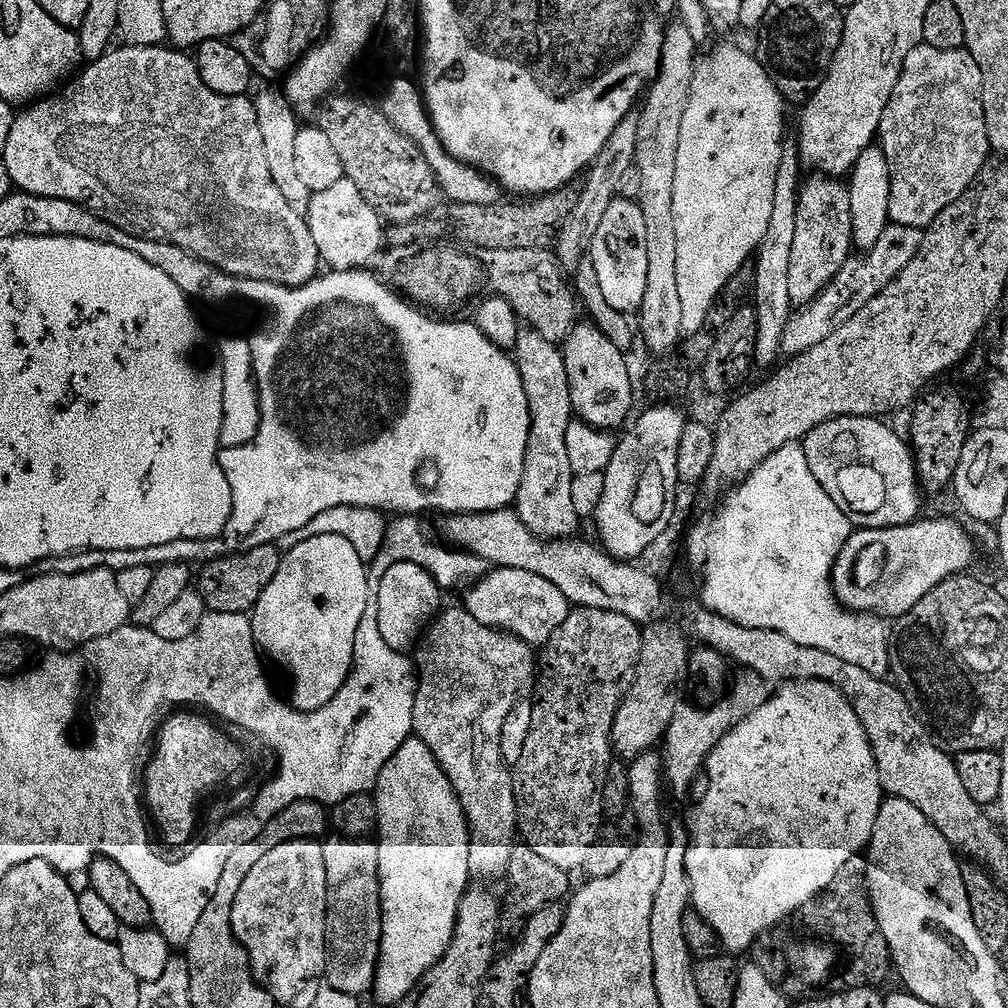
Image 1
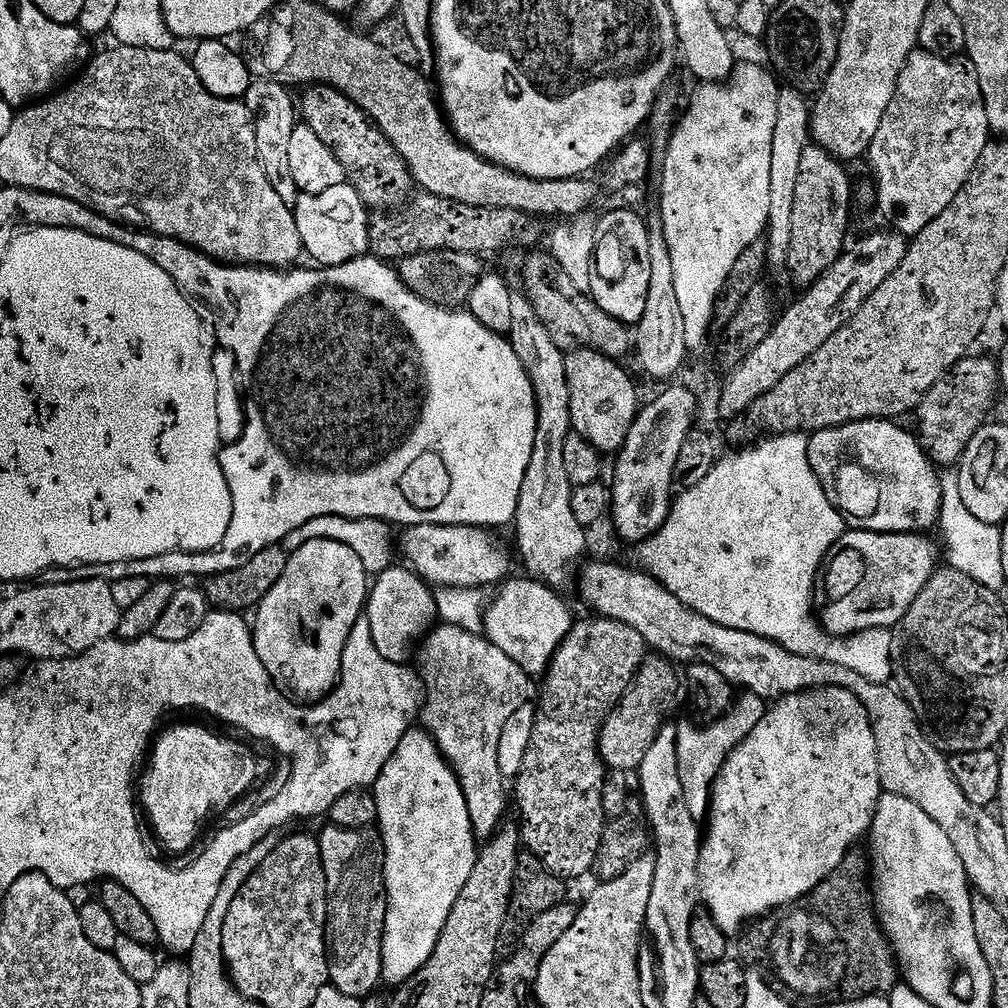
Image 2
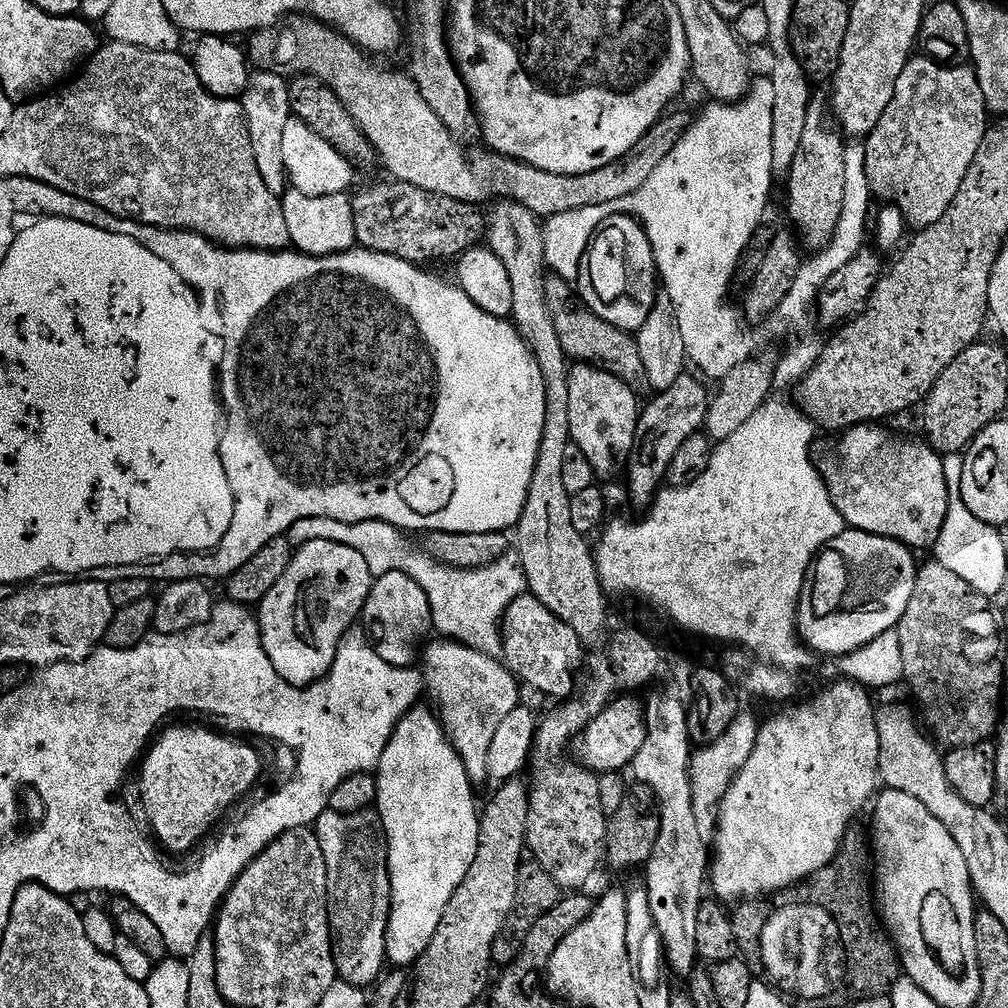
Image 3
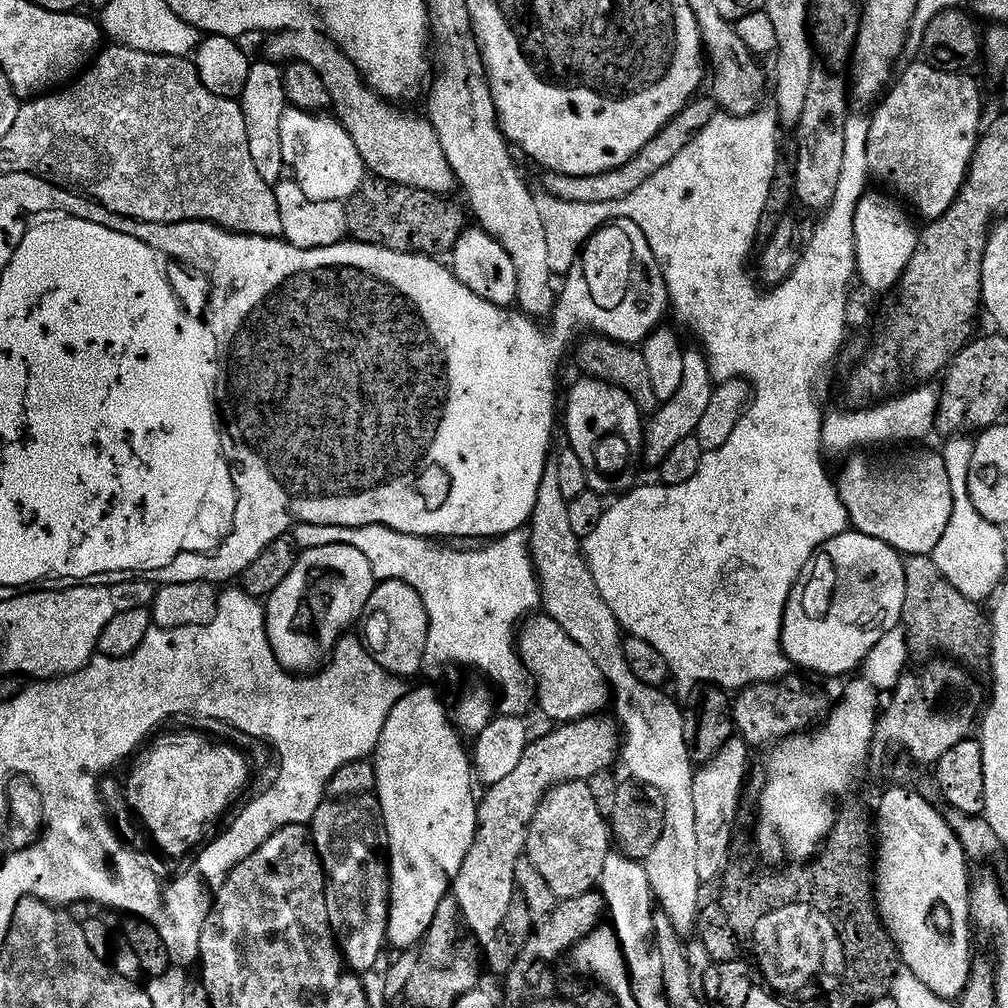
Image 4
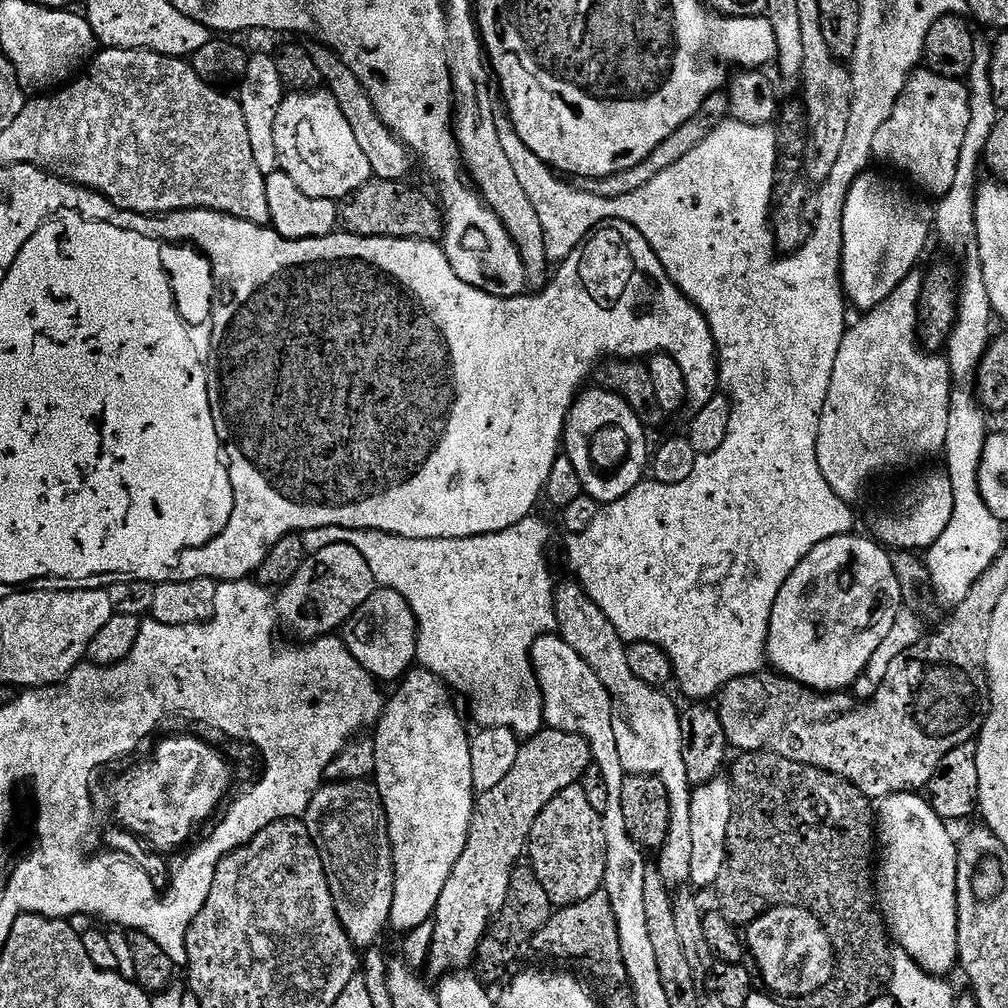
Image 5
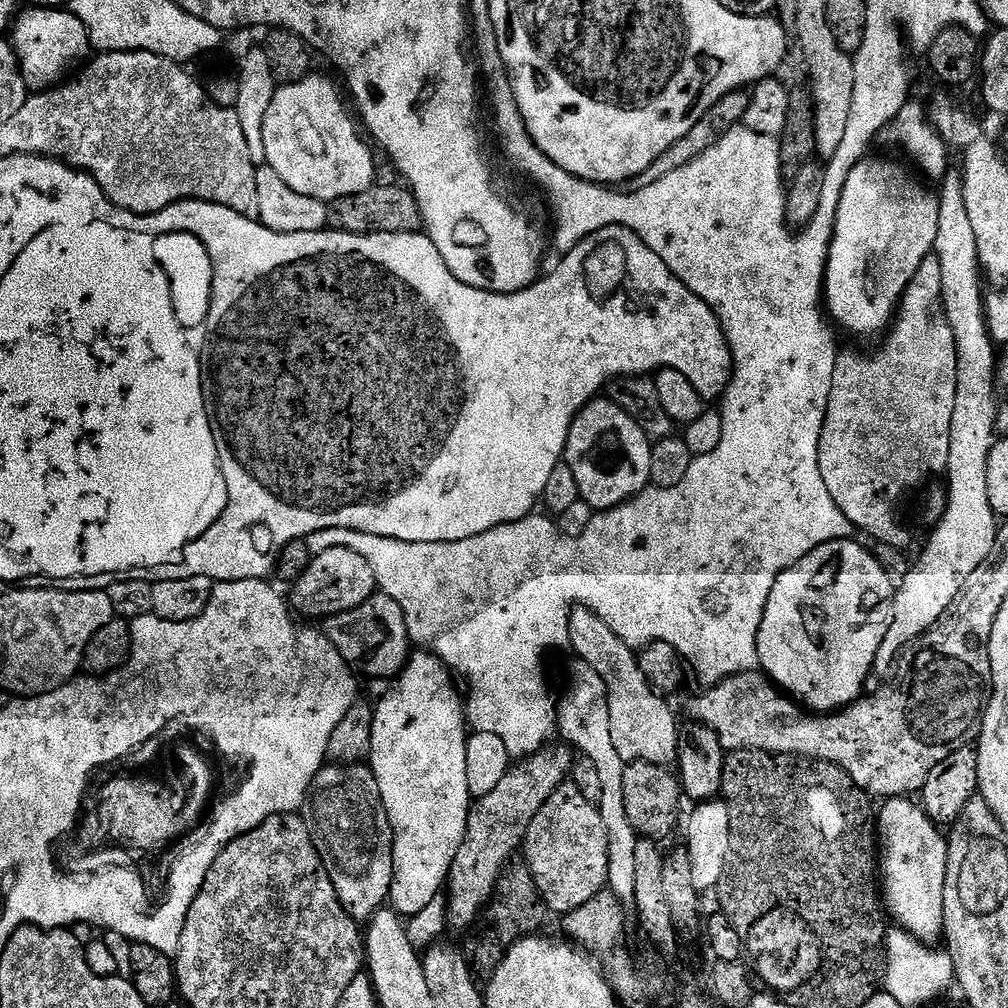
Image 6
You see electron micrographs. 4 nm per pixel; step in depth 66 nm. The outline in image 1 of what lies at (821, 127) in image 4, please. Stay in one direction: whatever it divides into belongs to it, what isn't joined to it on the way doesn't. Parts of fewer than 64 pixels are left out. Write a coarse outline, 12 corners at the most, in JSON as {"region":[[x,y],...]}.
{"region":[[848,184],[800,186],[790,298],[822,294],[854,252]]}

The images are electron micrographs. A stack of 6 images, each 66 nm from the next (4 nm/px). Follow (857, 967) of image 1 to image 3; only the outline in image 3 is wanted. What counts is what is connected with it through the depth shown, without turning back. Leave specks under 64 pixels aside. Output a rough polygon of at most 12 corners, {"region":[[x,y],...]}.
{"region":[[848,831],[836,857],[794,890],[835,912],[860,960],[850,1002],[902,976],[874,903],[870,840]]}

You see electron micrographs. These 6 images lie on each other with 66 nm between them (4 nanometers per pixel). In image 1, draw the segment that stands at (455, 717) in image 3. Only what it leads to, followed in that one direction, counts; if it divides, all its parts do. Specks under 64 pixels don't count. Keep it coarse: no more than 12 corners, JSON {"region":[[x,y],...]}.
{"region":[[460,606],[414,652],[412,731],[468,820],[468,871],[518,840],[502,726],[538,656]]}

